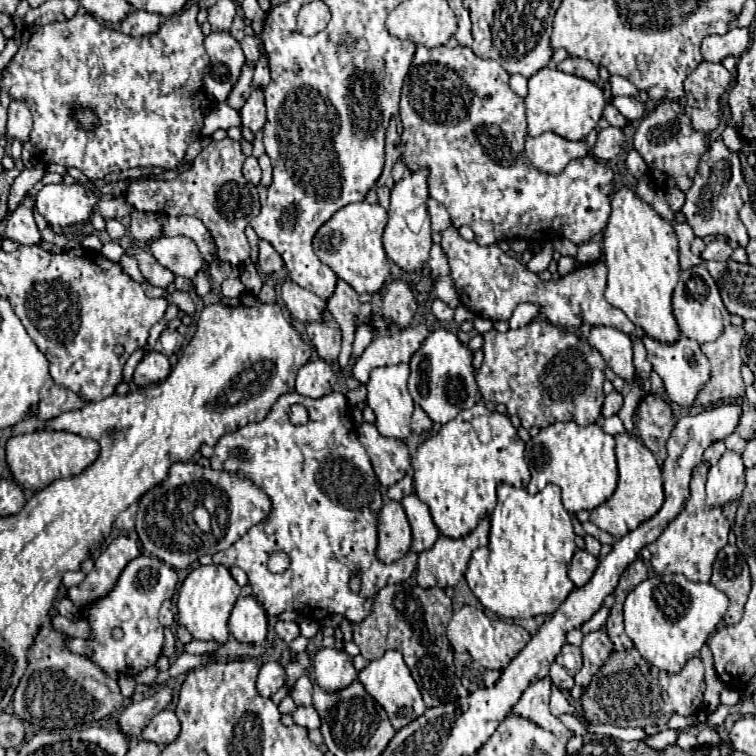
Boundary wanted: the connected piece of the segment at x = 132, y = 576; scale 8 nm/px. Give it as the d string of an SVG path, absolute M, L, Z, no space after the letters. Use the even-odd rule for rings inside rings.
M139 555L123 569L113 591L83 611L93 629L93 639L89 641L89 647L93 649L91 659L107 675L111 675L113 679L117 679L119 673L137 675L145 667L157 663L163 647L163 627L157 615L161 603L173 597L175 587L177 573L173 567L167 567L167 563L163 563L157 557ZM115 627L123 631L121 639L111 637L111 629Z

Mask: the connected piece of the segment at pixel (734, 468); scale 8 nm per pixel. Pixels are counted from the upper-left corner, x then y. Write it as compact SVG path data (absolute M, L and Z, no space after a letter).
M725 451L717 465L707 475L707 503L725 505L727 501L739 499L745 487L743 459L735 451Z

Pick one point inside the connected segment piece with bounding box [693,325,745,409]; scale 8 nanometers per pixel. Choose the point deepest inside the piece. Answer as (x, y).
(723, 353)

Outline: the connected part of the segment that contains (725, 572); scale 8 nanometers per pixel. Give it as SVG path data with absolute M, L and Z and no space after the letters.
M725 545L713 565L711 583L729 597L729 609L723 617L727 625L739 623L743 617L743 607L751 591L749 567L737 545Z

